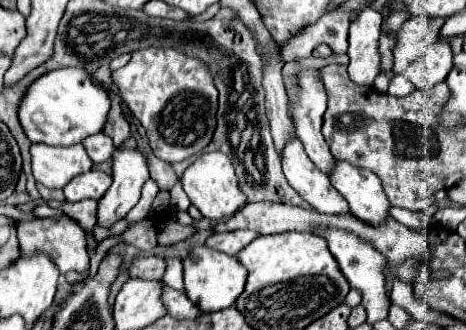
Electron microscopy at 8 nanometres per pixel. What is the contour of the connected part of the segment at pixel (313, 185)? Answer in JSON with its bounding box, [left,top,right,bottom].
[284,139,348,213]

